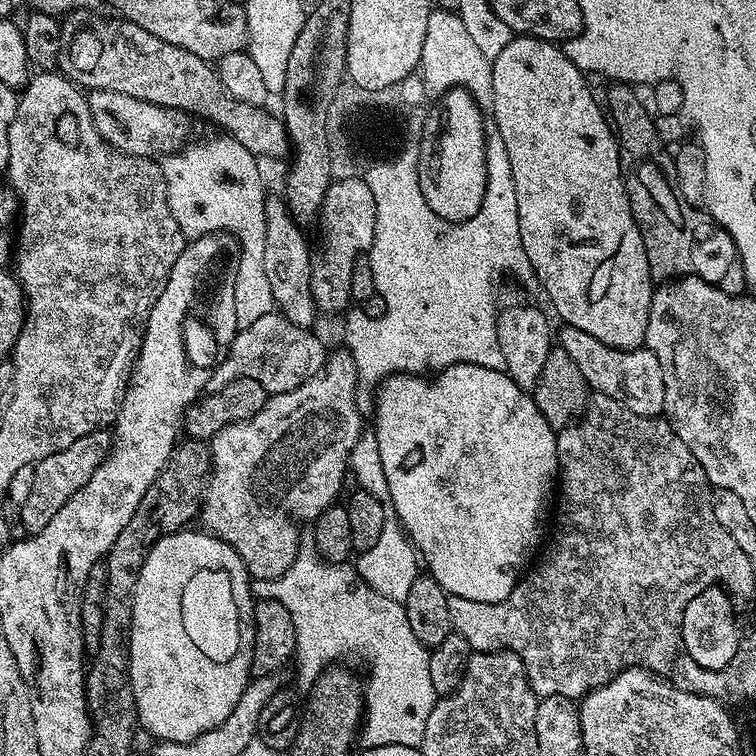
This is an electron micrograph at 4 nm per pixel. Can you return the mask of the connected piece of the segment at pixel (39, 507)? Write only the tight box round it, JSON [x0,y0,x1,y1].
[19,430,112,533]

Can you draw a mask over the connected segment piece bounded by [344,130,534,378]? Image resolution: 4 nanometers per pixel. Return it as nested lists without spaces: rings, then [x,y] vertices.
[[[492,130],[486,136],[486,166],[488,167],[488,181],[486,182],[486,194],[482,198],[482,206],[474,218],[470,218],[461,224],[455,224],[453,228],[448,228],[451,222],[436,224],[434,210],[431,212],[408,212],[408,208],[384,208],[384,176],[376,176],[372,180],[370,194],[374,194],[376,203],[376,225],[374,226],[374,242],[371,248],[367,249],[366,259],[370,270],[374,274],[376,283],[376,294],[381,295],[386,302],[386,314],[377,320],[348,320],[344,324],[344,340],[346,351],[354,358],[357,377],[394,376],[397,374],[424,374],[431,370],[449,368],[455,364],[477,364],[487,368],[504,368],[502,350],[498,346],[498,330],[496,329],[496,317],[498,315],[498,303],[496,304],[496,279],[503,272],[509,272],[512,276],[517,276],[520,280],[533,279],[534,273],[530,266],[530,258],[526,258],[526,250],[522,246],[522,234],[518,230],[518,194],[514,194],[514,170],[510,166],[510,154],[506,154],[506,142],[502,142],[499,132]]]

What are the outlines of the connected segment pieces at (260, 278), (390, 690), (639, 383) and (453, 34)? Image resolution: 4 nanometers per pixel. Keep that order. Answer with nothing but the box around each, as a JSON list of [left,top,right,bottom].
[[160,134,273,329],[252,531,438,749],[558,326,666,417],[418,10,492,110]]

